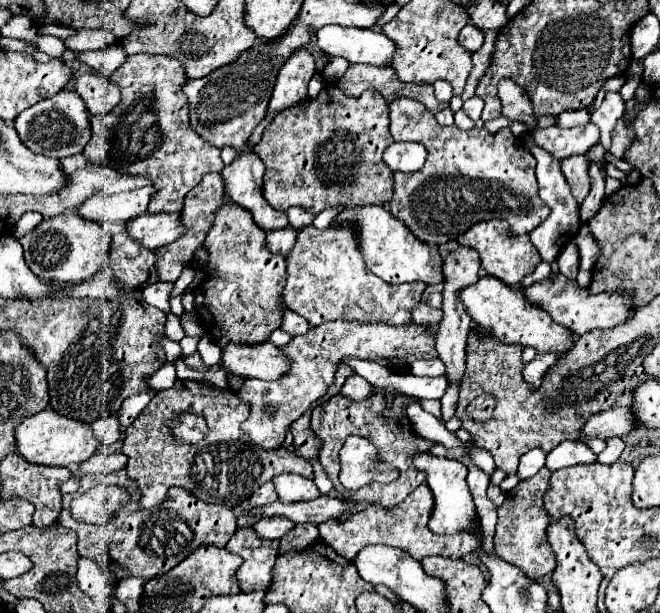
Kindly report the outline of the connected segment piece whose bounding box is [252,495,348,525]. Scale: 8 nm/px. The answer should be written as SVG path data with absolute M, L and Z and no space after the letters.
M320 495L314 501L300 501L300 503L274 501L266 507L252 509L252 513L260 517L282 515L292 519L294 523L314 523L314 525L320 525L328 519L340 519L346 511L348 511L348 501L338 499L334 495Z

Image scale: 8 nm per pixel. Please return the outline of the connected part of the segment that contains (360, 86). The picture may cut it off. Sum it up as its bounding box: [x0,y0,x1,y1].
[338,65,448,113]

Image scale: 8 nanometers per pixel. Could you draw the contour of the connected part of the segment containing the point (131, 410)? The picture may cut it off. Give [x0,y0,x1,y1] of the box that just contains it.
[120,389,154,427]

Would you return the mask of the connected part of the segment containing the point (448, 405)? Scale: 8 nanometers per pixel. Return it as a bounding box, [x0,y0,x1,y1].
[440,383,460,421]

